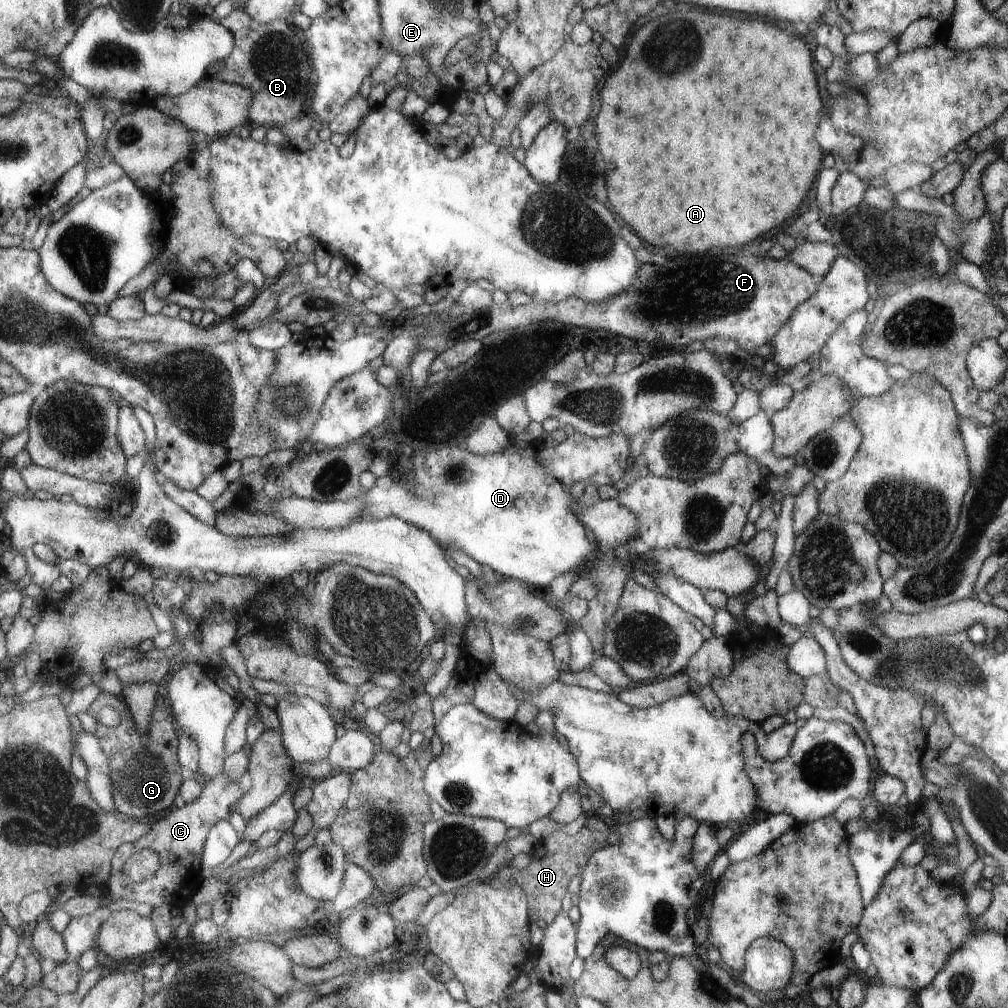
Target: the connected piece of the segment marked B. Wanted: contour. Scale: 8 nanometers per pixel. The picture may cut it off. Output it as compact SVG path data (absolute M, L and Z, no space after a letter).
M244 8L232 10L219 19L235 35L234 52L225 61L206 69L205 79L239 83L254 92L250 124L280 127L305 114L314 90L314 75L309 53L300 32L285 19L259 23Z

